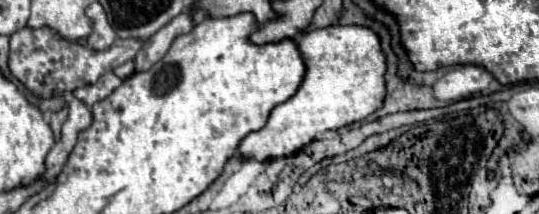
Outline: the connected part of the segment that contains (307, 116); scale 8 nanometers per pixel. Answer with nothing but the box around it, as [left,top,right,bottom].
[238,24,386,158]

